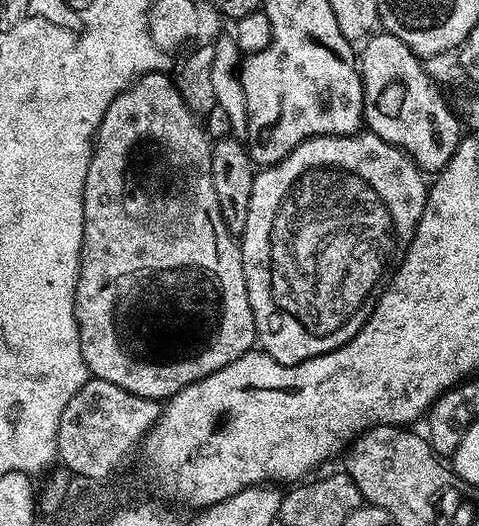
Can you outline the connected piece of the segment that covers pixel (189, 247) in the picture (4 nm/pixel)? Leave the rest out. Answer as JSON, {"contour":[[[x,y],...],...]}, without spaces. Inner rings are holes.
{"contour":[[[146,71],[136,82],[131,83],[106,109],[102,117],[100,127],[96,130],[96,137],[92,145],[92,156],[90,165],[86,169],[86,185],[84,186],[84,232],[82,233],[82,249],[80,250],[80,276],[76,286],[76,320],[80,329],[80,344],[82,345],[82,355],[88,366],[89,376],[110,381],[110,385],[118,385],[120,389],[126,389],[138,397],[146,397],[157,401],[167,401],[172,396],[178,394],[186,385],[230,365],[230,361],[238,361],[247,351],[253,350],[257,346],[256,326],[254,325],[254,313],[250,309],[250,297],[246,293],[246,277],[244,276],[244,266],[240,256],[239,242],[234,238],[232,230],[226,225],[222,217],[222,209],[218,209],[218,193],[214,193],[214,177],[210,177],[210,153],[212,152],[213,140],[205,131],[205,124],[201,122],[197,114],[190,110],[186,101],[182,99],[182,93],[177,87],[177,80],[171,74],[162,71]]]}

